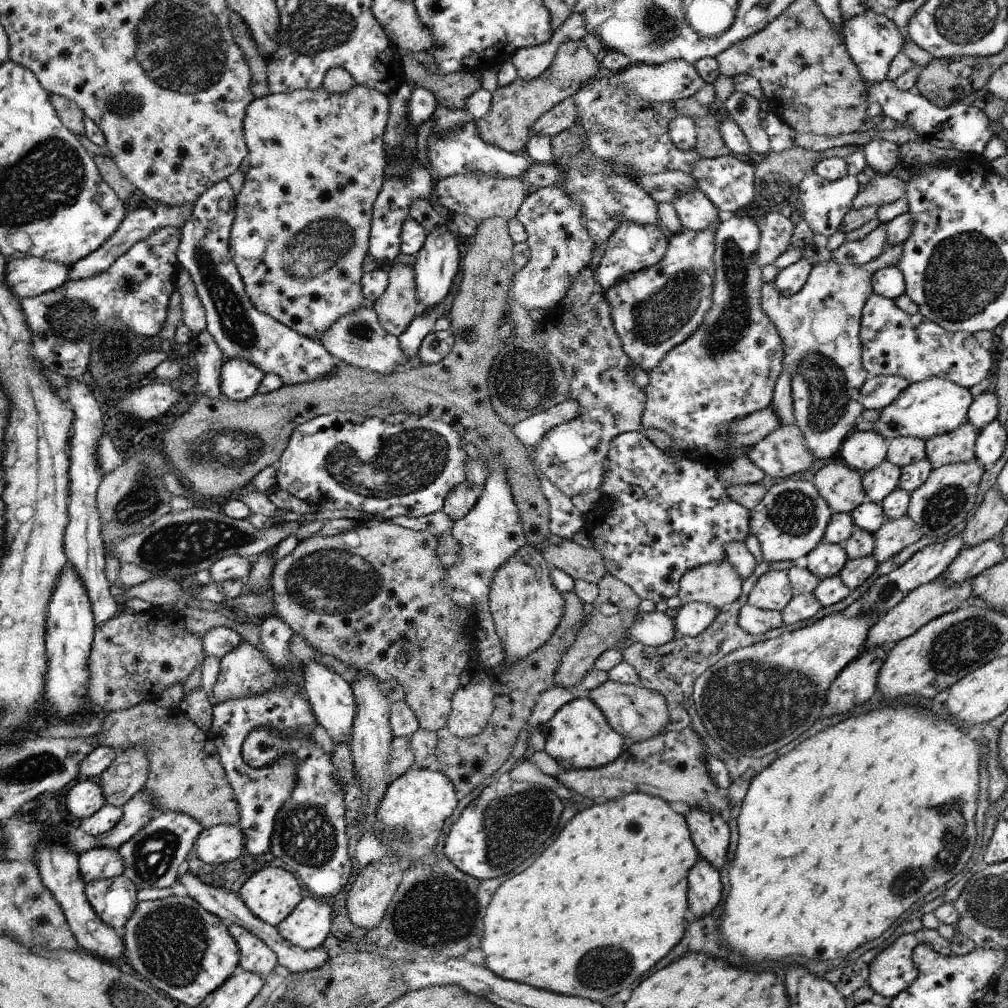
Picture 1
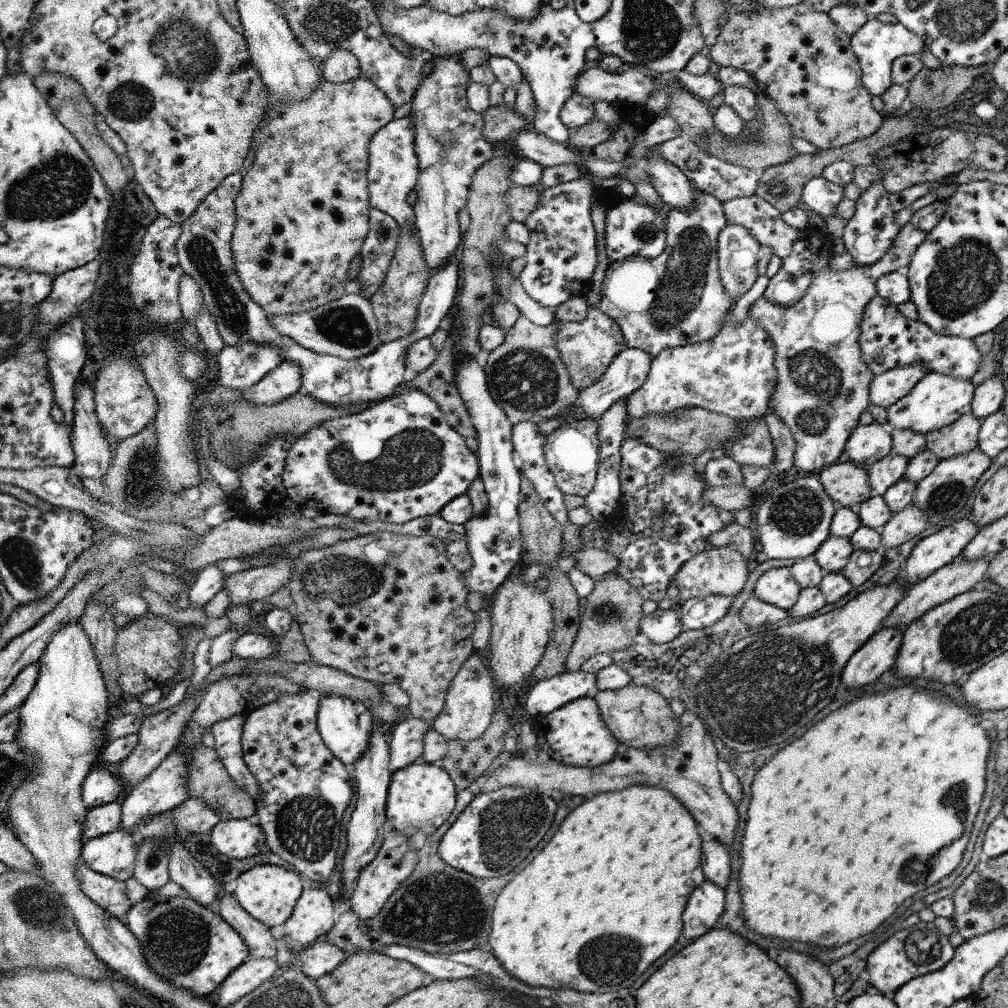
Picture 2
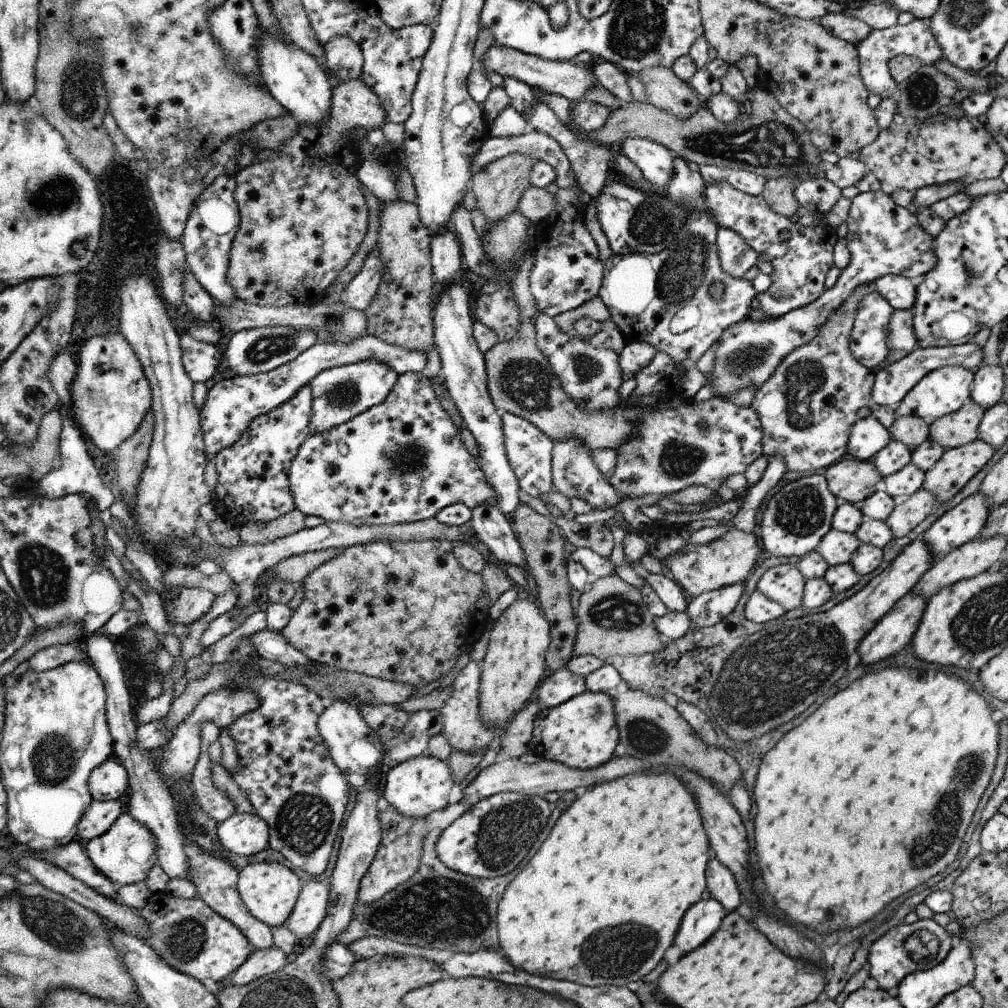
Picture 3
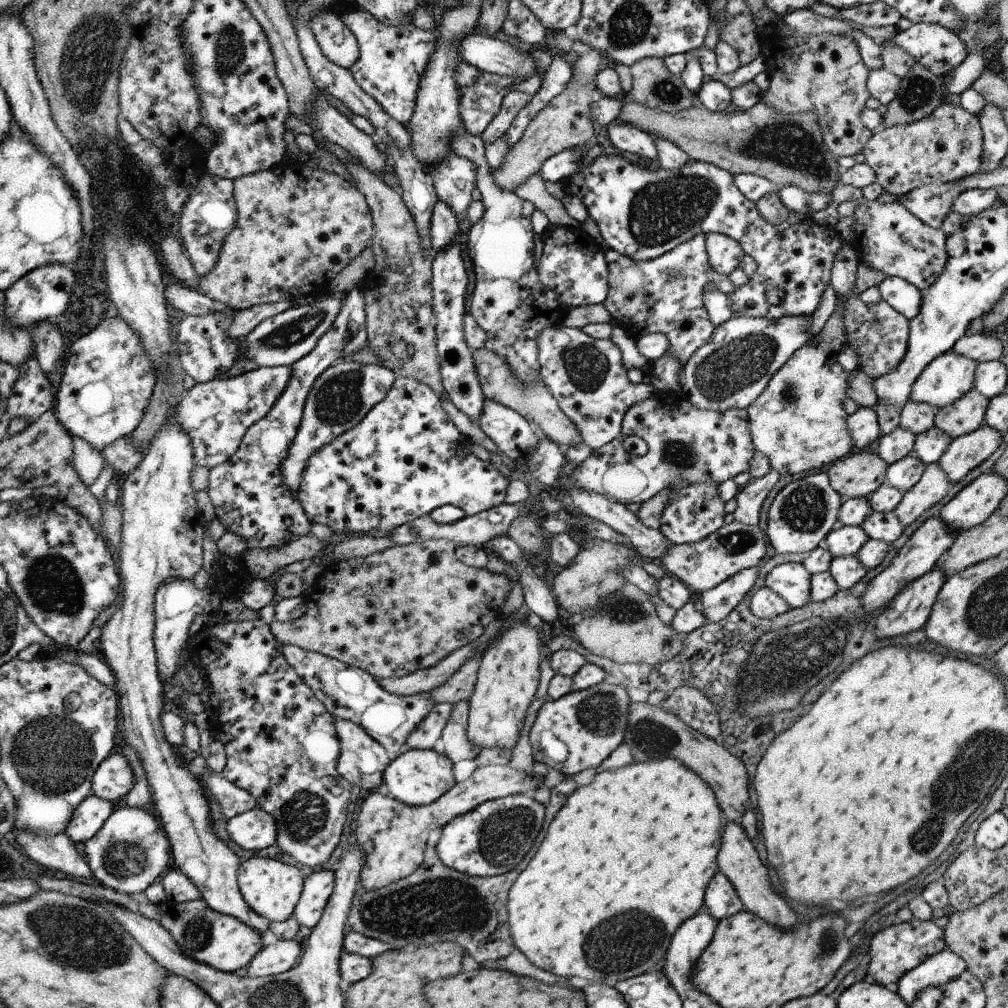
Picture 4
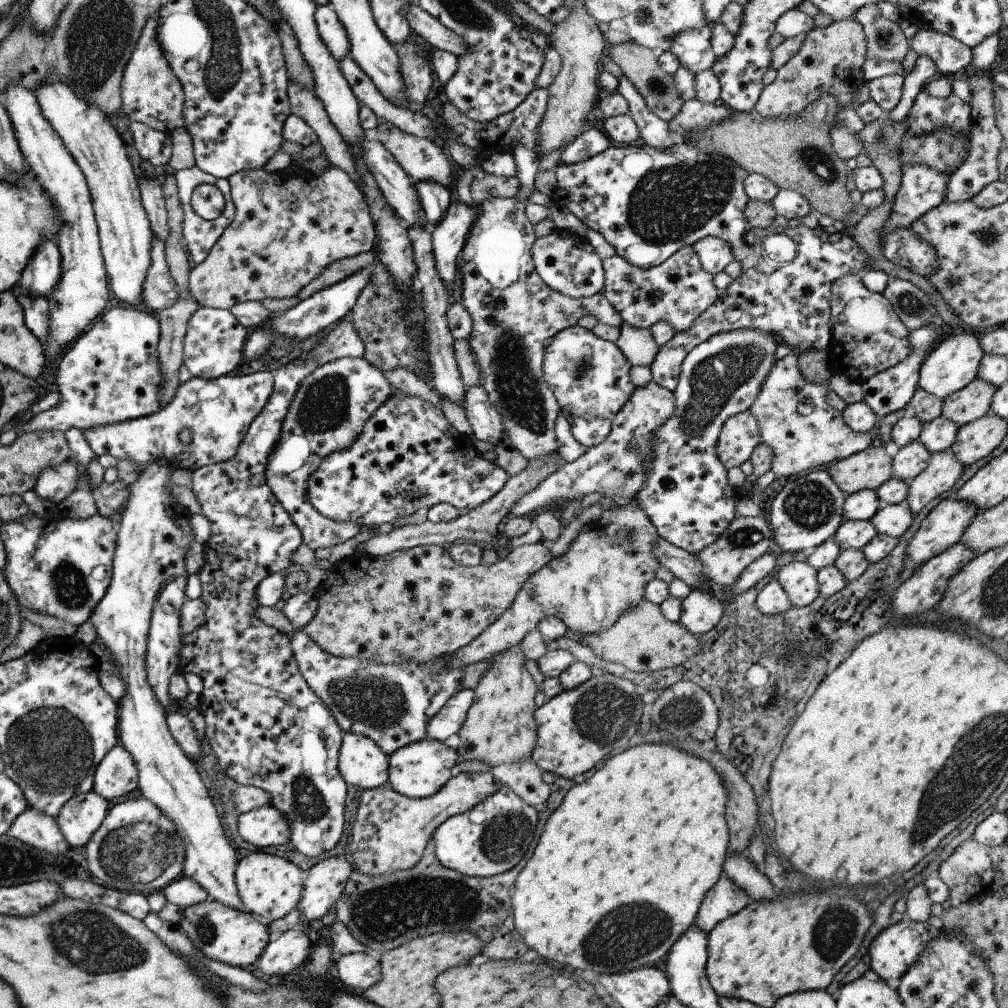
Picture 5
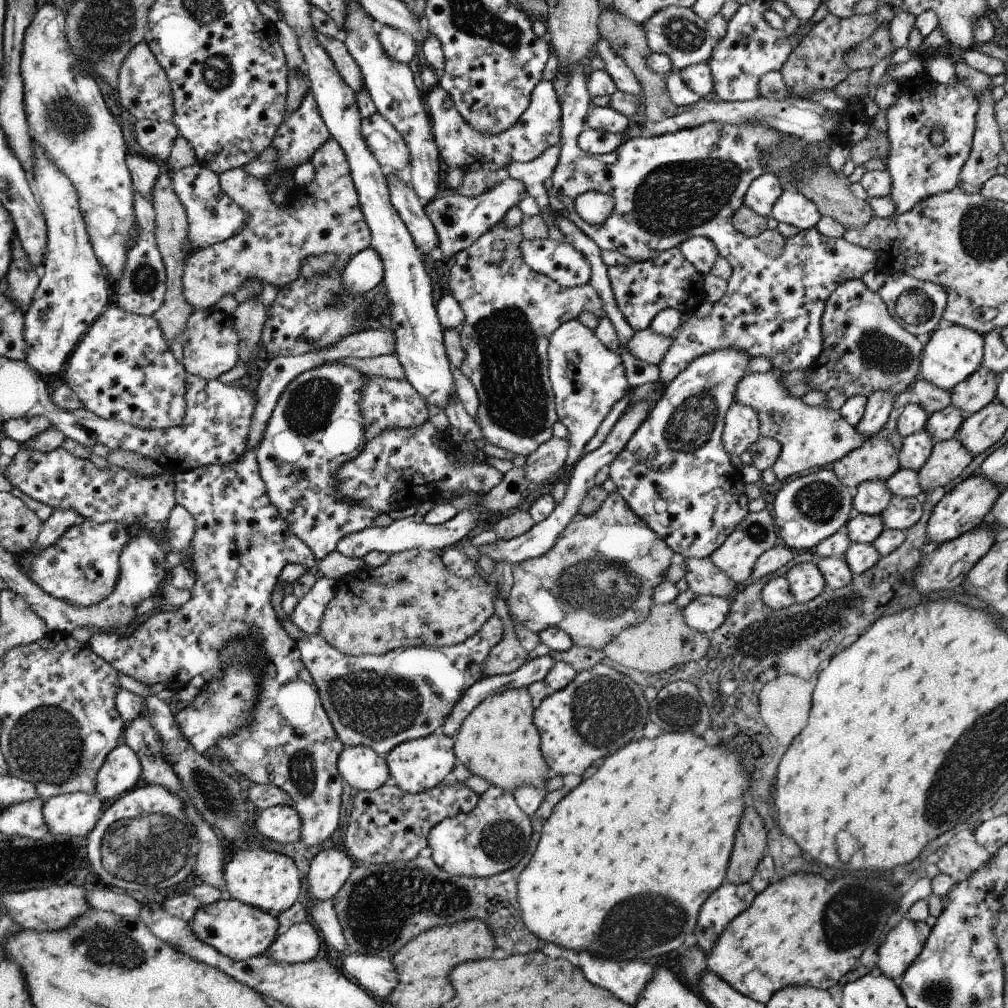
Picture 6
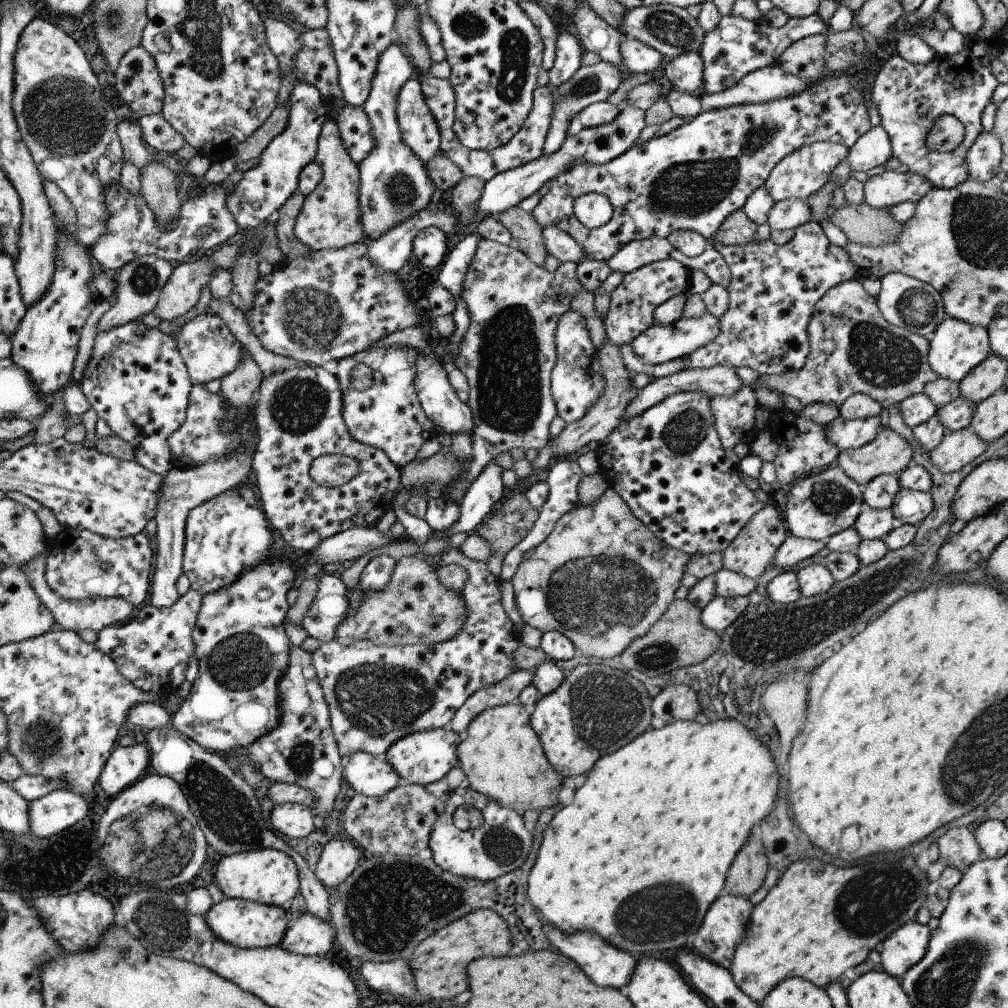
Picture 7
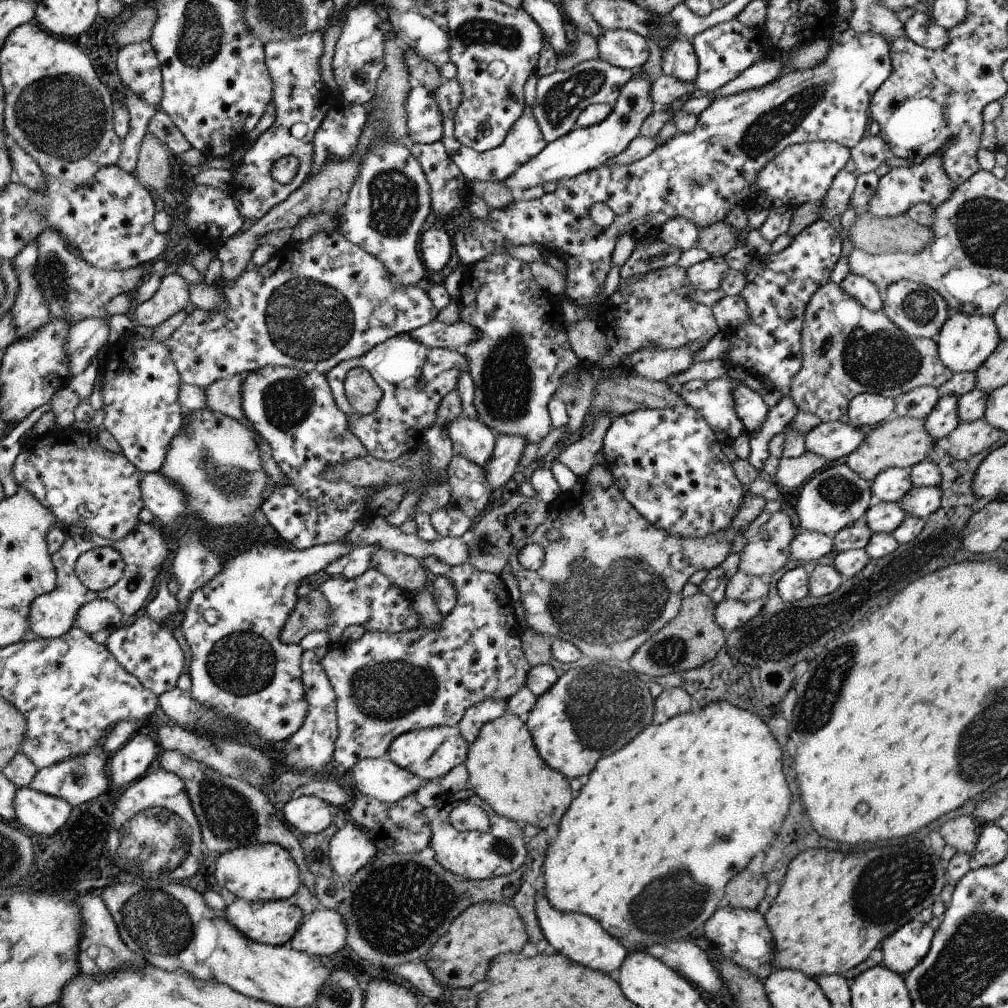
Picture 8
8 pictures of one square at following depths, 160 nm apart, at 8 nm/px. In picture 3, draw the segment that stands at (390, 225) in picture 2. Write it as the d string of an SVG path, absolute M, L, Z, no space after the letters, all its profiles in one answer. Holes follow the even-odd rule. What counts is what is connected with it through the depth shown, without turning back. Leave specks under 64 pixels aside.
M377 248L367 256L360 272L349 282L342 292L344 303L351 309L364 311L371 304L382 278L382 263Z

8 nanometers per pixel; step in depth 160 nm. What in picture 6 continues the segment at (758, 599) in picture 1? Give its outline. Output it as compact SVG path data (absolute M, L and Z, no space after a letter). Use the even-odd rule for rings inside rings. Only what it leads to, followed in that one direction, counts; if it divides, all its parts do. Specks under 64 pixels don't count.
M814 563L796 564L787 572L790 592L800 604L817 598L826 590L826 582Z

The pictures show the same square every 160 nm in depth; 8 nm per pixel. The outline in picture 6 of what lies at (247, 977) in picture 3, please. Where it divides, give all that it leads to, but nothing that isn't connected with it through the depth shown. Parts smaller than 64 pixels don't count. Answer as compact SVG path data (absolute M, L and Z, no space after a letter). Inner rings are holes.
M308 921L294 924L290 930L276 938L275 945L267 951L276 962L286 964L304 963L313 960L320 950L320 936L314 924Z

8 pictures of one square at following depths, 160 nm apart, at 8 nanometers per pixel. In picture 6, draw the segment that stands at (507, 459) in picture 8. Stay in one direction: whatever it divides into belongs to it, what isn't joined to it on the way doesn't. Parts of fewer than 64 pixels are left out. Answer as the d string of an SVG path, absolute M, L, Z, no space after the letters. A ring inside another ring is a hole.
M474 507L466 508L466 510L458 511L458 514L452 518L449 522L440 525L428 525L427 523L414 522L412 518L404 518L403 520L396 520L388 528L368 527L362 531L348 534L342 541L339 542L337 552L340 552L343 556L367 559L370 553L374 550L377 552L387 553L389 556L396 552L403 552L418 548L418 550L434 550L442 552L450 546L457 546L457 543L464 539L468 532L472 532L477 527L479 521L484 519L481 516L484 508Z

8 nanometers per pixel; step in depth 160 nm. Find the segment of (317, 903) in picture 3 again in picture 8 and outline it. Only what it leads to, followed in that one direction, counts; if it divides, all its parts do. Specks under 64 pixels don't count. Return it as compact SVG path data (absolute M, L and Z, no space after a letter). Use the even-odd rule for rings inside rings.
M347 819L344 823L344 828L330 842L330 864L340 878L348 880L374 858L376 846L362 827Z

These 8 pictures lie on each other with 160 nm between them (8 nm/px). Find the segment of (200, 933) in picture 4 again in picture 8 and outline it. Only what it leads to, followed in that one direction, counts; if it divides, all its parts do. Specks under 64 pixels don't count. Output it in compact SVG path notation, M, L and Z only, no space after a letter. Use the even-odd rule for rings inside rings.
M236 899L230 906L226 906L223 914L244 938L260 944L280 946L292 941L298 933L302 912L294 903L288 902L288 899L264 903Z

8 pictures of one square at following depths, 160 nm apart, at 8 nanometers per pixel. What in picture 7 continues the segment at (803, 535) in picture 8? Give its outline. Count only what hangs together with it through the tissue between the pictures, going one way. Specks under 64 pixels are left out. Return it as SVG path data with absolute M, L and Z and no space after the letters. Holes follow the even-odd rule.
M788 536L783 544L780 544L772 565L779 568L790 568L803 560L812 558L820 550L826 547L826 542L822 540L810 540L806 538L796 538Z

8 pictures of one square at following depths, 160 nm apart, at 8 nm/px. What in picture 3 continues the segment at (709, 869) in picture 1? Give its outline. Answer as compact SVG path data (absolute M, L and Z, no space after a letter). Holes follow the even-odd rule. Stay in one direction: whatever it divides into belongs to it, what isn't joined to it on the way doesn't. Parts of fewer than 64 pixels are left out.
M707 895L693 904L684 913L673 940L673 944L682 951L681 956L684 957L704 944L720 928L727 913L716 899Z

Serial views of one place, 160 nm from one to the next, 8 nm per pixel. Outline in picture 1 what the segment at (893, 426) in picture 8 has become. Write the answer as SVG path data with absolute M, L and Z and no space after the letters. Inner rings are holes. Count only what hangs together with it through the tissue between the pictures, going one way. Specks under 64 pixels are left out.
M832 462L822 466L812 482L832 512L851 513L867 500L862 477L858 470L842 462Z

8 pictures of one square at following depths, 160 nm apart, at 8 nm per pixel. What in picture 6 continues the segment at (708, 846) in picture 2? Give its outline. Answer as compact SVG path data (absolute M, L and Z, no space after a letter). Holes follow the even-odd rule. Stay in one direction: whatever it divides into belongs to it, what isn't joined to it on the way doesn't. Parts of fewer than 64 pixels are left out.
M725 881L714 890L704 902L697 919L694 936L698 946L706 952L712 952L718 936L724 932L728 922L732 922L738 914L747 910L756 897L756 892L749 882L729 884Z

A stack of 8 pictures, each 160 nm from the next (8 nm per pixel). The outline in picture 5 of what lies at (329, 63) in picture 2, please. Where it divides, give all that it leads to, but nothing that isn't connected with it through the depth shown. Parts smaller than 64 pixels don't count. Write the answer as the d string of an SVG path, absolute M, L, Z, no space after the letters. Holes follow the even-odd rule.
M330 5L318 6L315 21L318 23L319 34L332 56L337 58L338 62L348 56L351 52L351 42L345 26L340 22L338 12Z

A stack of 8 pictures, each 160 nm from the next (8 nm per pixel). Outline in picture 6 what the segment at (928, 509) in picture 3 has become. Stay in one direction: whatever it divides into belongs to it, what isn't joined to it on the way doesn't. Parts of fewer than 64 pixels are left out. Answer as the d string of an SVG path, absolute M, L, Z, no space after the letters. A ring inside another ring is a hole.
M957 437L935 443L928 462L918 472L922 495L956 480L973 458L968 450L964 450Z

